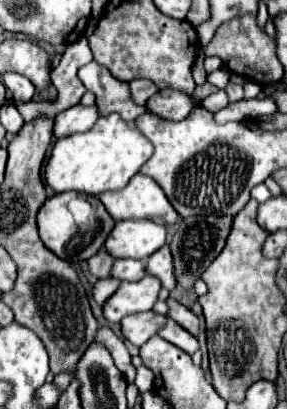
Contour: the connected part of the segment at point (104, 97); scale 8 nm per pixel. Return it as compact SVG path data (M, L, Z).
M90 61L84 67L80 67L78 77L86 85L86 89L96 95L96 105L100 109L100 115L118 113L122 119L132 123L138 115L148 111L146 107L134 103L128 83L110 77L110 71L106 71L96 61Z

